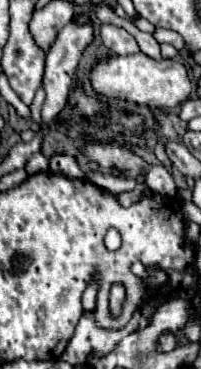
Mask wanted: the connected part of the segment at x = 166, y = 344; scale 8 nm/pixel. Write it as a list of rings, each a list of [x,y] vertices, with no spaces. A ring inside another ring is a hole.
[[[165,332],[165,334],[161,334],[157,344],[159,344],[161,352],[169,352],[169,350],[173,350],[179,344],[179,336],[173,334],[173,332]]]

